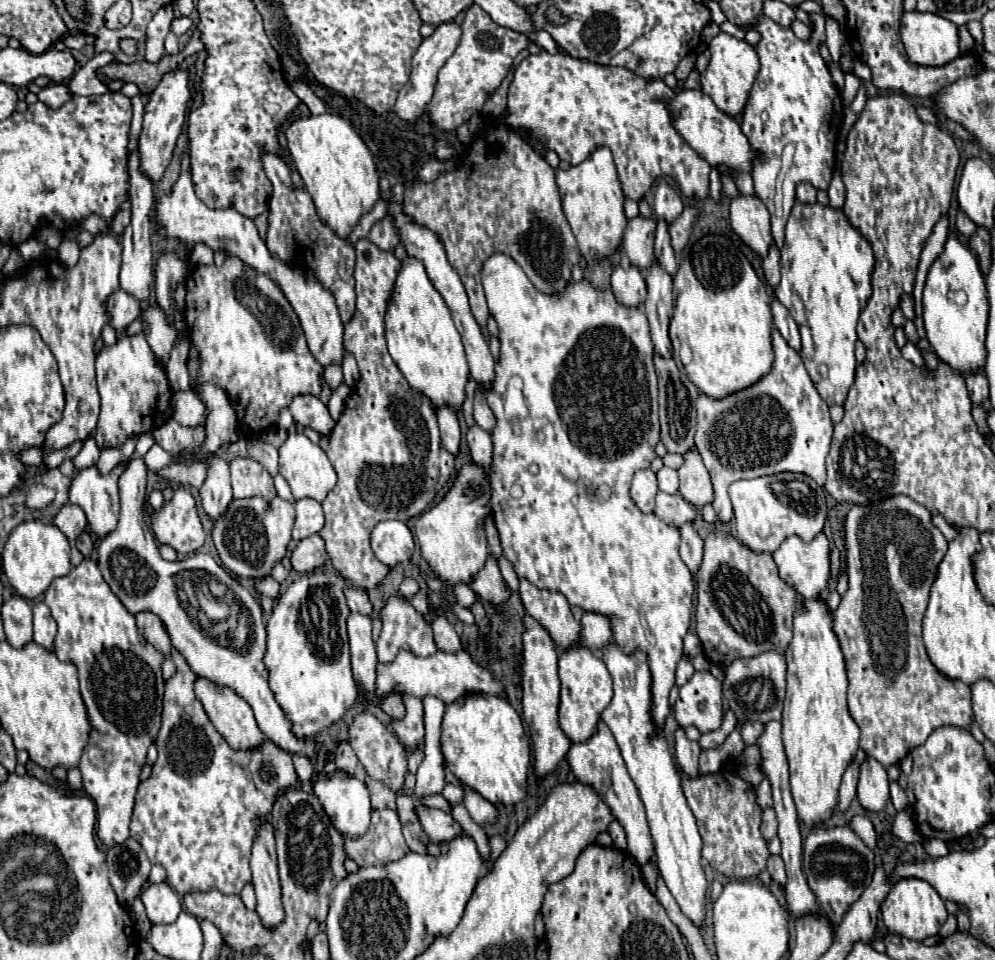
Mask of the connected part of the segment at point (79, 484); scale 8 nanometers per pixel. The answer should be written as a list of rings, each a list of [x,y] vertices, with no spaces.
[[[96,466],[78,470],[70,484],[70,504],[78,504],[88,518],[94,534],[104,538],[114,530],[120,514],[118,500],[118,478],[124,466],[114,468],[108,476],[102,476]]]

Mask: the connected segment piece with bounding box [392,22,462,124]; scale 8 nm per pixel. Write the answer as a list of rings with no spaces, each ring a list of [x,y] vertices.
[[[446,22],[446,24],[440,24],[432,36],[424,38],[424,42],[420,44],[420,48],[416,50],[414,58],[412,58],[412,74],[410,74],[410,80],[400,88],[398,92],[398,100],[394,104],[394,114],[408,122],[408,124],[414,124],[422,112],[426,110],[426,104],[432,100],[432,94],[434,94],[434,86],[436,86],[436,76],[438,76],[438,70],[446,64],[446,60],[454,54],[458,42],[460,42],[460,26],[456,26],[454,22]]]

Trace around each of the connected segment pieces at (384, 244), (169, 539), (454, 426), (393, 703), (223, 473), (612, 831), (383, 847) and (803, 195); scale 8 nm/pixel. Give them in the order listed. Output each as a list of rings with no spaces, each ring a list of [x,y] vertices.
[[[384,218],[382,222],[374,224],[370,230],[370,242],[374,242],[380,250],[394,250],[394,246],[398,244],[398,232],[394,230],[392,222],[388,218]]]
[[[178,488],[160,512],[152,514],[152,530],[160,544],[172,546],[178,554],[192,554],[204,544],[204,530],[196,510],[196,500]]]
[[[440,406],[438,408],[438,426],[442,434],[442,444],[448,452],[456,454],[460,446],[460,426],[458,426],[458,416],[450,406]]]
[[[390,692],[386,698],[382,698],[378,702],[378,706],[388,714],[388,716],[396,716],[402,718],[406,714],[406,706],[402,702],[402,696],[398,692]]]
[[[222,446],[212,456],[212,460],[208,462],[206,480],[200,486],[200,504],[212,522],[216,522],[234,500],[230,490],[230,462],[222,458],[224,450],[226,446]]]
[[[617,820],[612,822],[607,831],[612,837],[613,846],[619,850],[625,851],[627,848],[626,834],[619,822]]]
[[[374,810],[370,830],[358,840],[346,838],[344,848],[358,866],[384,866],[408,852],[394,810]]]
[[[808,182],[798,184],[796,194],[798,194],[798,200],[800,202],[814,202],[816,200],[816,188],[812,184],[808,184]]]

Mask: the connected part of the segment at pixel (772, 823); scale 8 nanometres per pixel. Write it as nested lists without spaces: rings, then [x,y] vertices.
[[[770,808],[762,814],[762,824],[760,824],[760,832],[762,832],[762,838],[764,840],[772,840],[776,836],[776,828],[778,828],[778,822],[776,822],[776,812]]]

